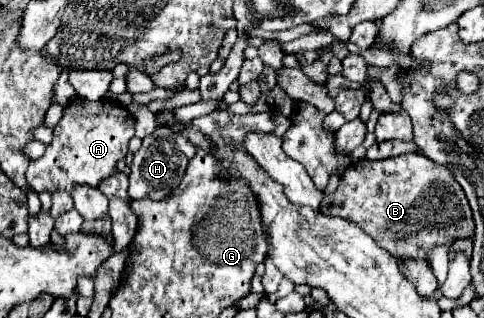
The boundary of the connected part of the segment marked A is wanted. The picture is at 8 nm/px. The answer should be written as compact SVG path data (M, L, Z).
M74 99L64 109L64 117L54 127L54 139L46 147L42 159L30 161L26 171L26 181L40 191L66 189L72 193L74 185L92 185L96 187L102 179L116 173L116 163L126 157L128 143L134 137L134 117L116 101L86 101Z

